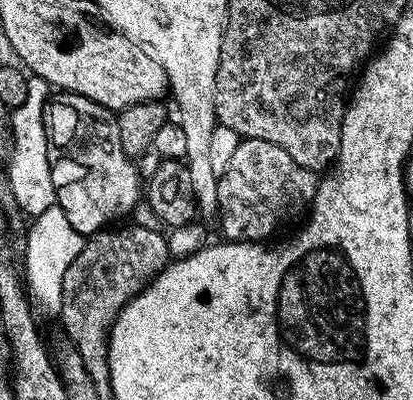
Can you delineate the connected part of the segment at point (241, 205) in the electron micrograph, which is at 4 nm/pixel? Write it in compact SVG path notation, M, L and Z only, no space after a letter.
M243 139L219 177L217 216L227 234L224 236L237 243L270 240L278 227L293 222L310 208L316 186L316 172L297 165L281 145L260 139Z

